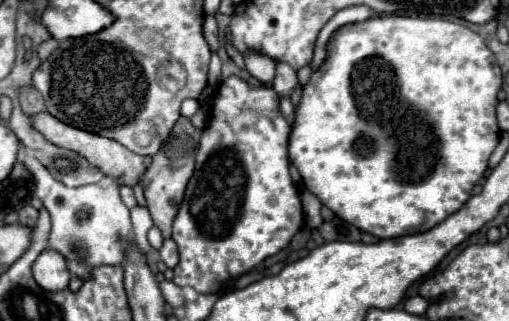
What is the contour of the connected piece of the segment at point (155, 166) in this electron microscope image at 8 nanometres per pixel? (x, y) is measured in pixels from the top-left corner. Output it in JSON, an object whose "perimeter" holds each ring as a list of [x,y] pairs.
{"perimeter":[[[180,116],[178,122],[174,124],[172,132],[170,132],[170,138],[176,138],[176,140],[166,140],[162,144],[162,148],[152,156],[152,164],[148,166],[148,170],[142,176],[142,186],[144,186],[144,198],[146,198],[148,212],[154,220],[154,226],[160,228],[164,238],[170,238],[170,234],[172,234],[174,216],[178,212],[178,206],[182,204],[186,184],[188,184],[188,180],[194,172],[194,154],[196,154],[200,130],[196,130],[188,118]]]}

